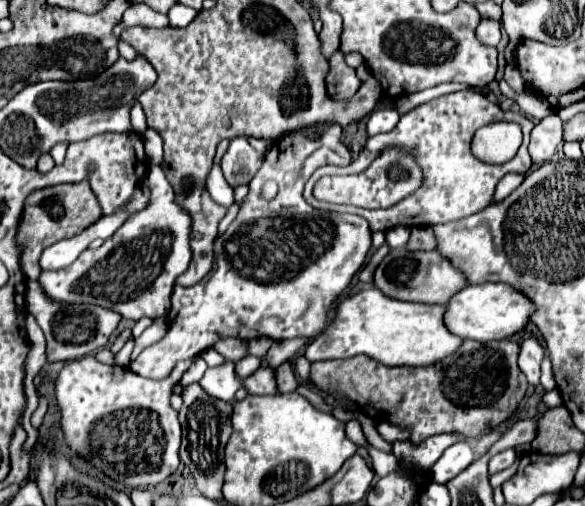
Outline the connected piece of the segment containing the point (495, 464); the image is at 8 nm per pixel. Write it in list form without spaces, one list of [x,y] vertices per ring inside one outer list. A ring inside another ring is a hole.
[[[506,449],[506,451],[498,453],[498,455],[494,455],[490,459],[490,473],[498,473],[502,469],[508,469],[516,459],[518,459],[516,449]]]

